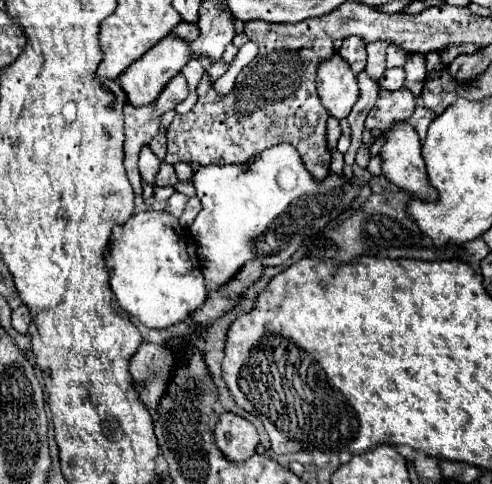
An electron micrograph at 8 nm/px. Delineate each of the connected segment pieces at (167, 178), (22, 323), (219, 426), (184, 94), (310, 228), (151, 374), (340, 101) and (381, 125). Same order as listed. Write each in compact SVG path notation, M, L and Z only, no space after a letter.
M164 164L160 166L160 172L156 174L156 186L176 186L178 184L178 178L176 178L176 172L170 164Z
M24 304L12 312L12 326L14 326L14 328L20 332L20 334L28 334L30 322L32 322L30 310L28 310Z
M222 412L214 428L214 440L228 460L244 462L256 450L258 432L254 424L244 420L242 416L232 412Z
M176 74L168 84L166 88L162 90L162 94L158 96L156 100L156 114L162 116L164 112L176 108L176 104L180 104L184 98L188 98L188 82L184 78L184 74Z
M276 144L272 148L266 148L262 154L258 154L252 162L248 164L232 164L232 166L202 166L194 178L192 178L194 186L196 186L196 196L200 198L202 202L202 210L200 214L196 216L194 224L190 226L190 234L194 236L196 240L196 246L198 246L198 260L200 260L200 268L202 268L202 274L204 274L204 280L206 280L206 286L210 290L214 288L220 288L222 284L226 284L228 280L232 280L232 276L238 272L238 268L250 260L258 260L262 266L280 266L284 264L302 244L302 234L310 234L310 232L320 232L322 228L326 228L330 222L334 222L336 218L340 218L350 206L352 202L358 198L358 192L360 192L360 186L358 186L358 180L356 178L346 178L344 174L334 174L330 172L324 180L316 182L316 178L306 170L300 154L296 152L296 148L292 148L292 144Z
M142 342L140 350L130 362L130 374L140 398L146 402L148 410L156 410L156 400L164 394L164 384L172 372L174 352L168 352L162 344Z
M334 54L318 66L316 88L322 104L334 118L346 118L358 100L356 74L350 72L348 64Z
M380 88L380 96L376 100L376 106L370 110L366 118L366 128L368 130L382 130L388 132L396 124L406 122L414 114L414 102L418 96L414 96L408 88L400 90L386 90Z

